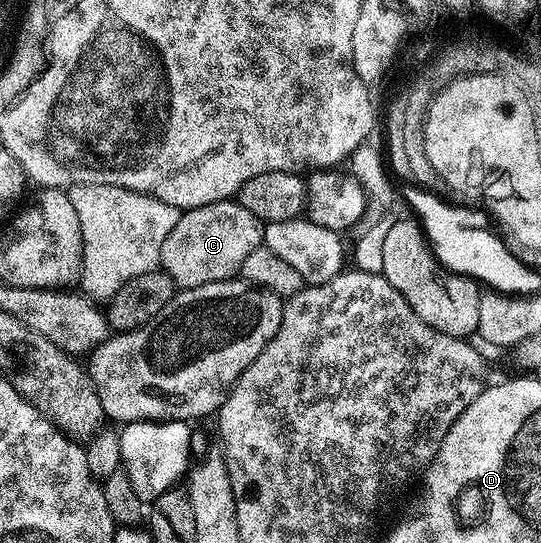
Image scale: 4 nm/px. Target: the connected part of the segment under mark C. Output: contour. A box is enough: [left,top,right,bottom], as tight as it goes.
[159,200,264,290]

